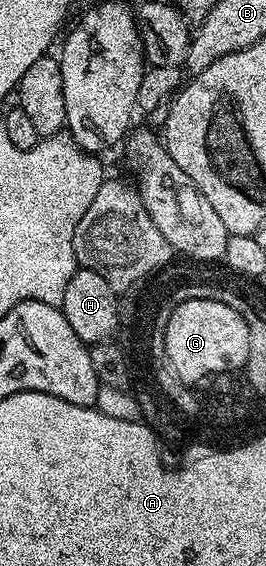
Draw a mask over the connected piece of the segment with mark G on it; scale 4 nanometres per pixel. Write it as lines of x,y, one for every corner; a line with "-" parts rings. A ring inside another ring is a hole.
193,300
176,303
165,326
165,354
177,374
188,385
218,376
223,370
234,373
249,358
249,326
245,318
225,302

